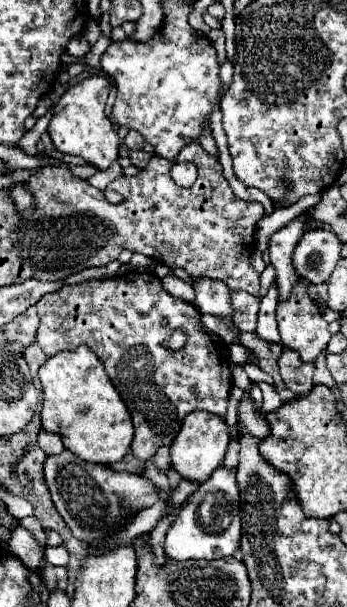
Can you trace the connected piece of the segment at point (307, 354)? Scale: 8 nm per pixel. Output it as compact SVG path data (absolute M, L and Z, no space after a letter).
M303 278L295 282L295 290L291 292L291 298L277 304L277 324L279 324L281 342L287 348L295 350L303 362L315 362L315 358L327 348L327 342L331 340L331 332L329 332L329 324L321 318L317 302L309 298L307 288L309 288L309 282L305 282Z

